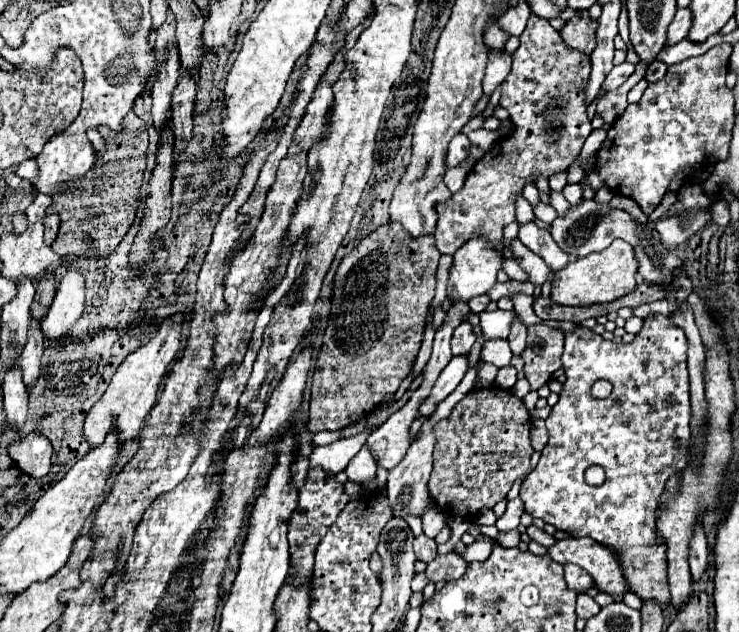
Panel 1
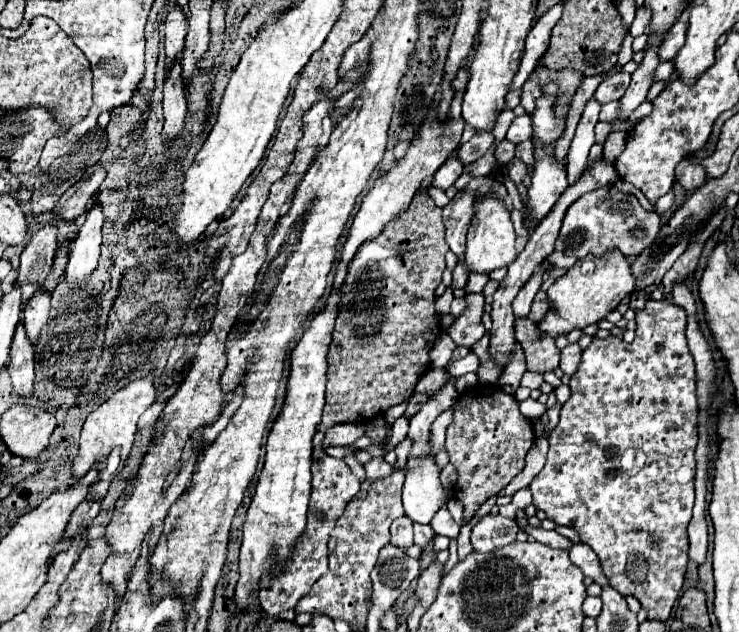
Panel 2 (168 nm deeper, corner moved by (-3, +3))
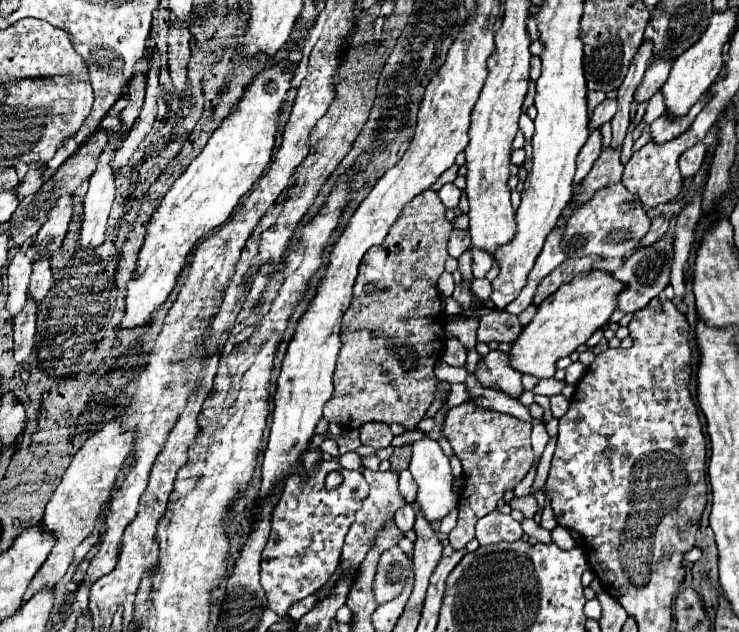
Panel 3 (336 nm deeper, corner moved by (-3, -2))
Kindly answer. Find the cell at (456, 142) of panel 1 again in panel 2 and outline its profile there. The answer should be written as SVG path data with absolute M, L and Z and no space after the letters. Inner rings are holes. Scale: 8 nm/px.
M451 154L451 158L433 176L433 186L439 186L439 188L447 190L451 184L455 184L455 180L461 174L461 170L463 170L463 162L459 160L457 154Z

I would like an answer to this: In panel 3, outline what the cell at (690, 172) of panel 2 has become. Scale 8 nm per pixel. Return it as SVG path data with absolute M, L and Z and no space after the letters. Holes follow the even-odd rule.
M697 143L693 149L687 149L681 155L679 167L681 167L681 175L683 177L693 177L699 171L699 167L701 167L701 163L705 159L705 151L707 151L707 145L705 143Z

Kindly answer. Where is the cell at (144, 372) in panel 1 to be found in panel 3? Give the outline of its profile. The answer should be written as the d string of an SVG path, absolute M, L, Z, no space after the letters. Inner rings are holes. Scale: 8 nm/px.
M117 417L117 419L109 421L101 431L93 433L85 441L85 445L77 451L77 455L73 457L69 469L65 471L59 487L55 489L51 501L45 507L41 529L47 535L55 537L55 545L53 545L47 561L43 563L43 567L33 577L29 589L25 591L23 603L27 603L43 587L51 587L53 589L61 581L61 577L65 575L67 567L73 561L75 549L81 545L81 541L85 537L91 535L91 531L93 531L93 527L95 527L95 523L99 519L99 513L101 513L103 505L111 497L115 479L117 479L119 471L123 469L123 463L125 463L125 457L131 451L133 439L135 439L133 431L123 431L121 423L119 423L119 417Z

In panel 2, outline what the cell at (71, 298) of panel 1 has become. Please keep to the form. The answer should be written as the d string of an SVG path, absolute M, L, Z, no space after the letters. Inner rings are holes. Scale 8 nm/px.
M93 206L87 212L87 218L83 226L79 228L77 238L69 246L69 262L65 270L65 280L69 284L85 284L87 278L91 278L97 260L99 260L99 246L101 246L101 226L105 222L103 212Z

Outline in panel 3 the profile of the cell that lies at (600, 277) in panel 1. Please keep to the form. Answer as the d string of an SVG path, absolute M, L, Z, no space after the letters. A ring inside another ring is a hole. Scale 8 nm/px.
M599 269L573 279L573 283L561 287L555 295L547 297L539 307L535 317L521 335L513 341L509 355L509 365L519 373L529 373L539 379L553 377L555 363L561 357L569 357L579 345L583 345L597 329L601 329L617 305L617 293L621 293L621 281L613 279L609 273Z

